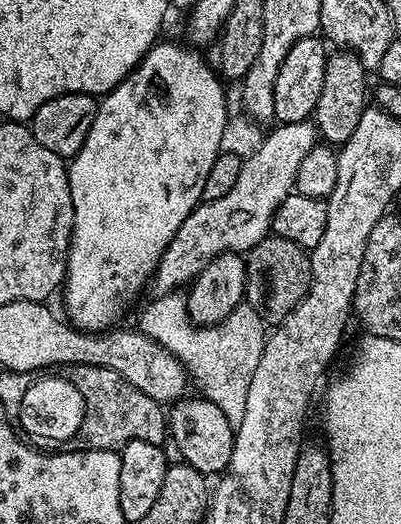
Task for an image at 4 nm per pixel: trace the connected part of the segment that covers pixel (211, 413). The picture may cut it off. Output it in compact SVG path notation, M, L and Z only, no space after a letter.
M185 397L171 404L166 411L166 427L170 439L176 442L180 450L179 458L198 469L205 477L216 477L228 470L236 432L233 423L226 421L226 413L222 413L218 405L203 397L195 398Z

